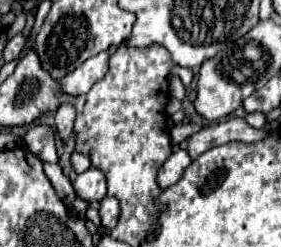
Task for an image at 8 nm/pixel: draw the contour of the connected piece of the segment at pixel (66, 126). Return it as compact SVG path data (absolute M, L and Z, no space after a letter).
M60 104L58 112L56 112L56 128L58 134L62 136L62 140L66 140L74 128L74 120L76 120L76 108L72 104Z

